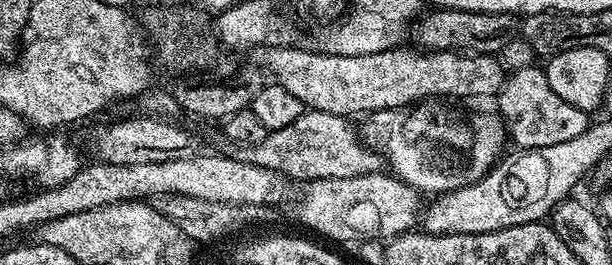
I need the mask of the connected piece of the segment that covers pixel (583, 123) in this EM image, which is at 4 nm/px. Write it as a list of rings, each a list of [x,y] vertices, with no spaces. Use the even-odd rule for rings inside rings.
[[[534,63],[513,70],[503,80],[502,88],[496,94],[497,101],[496,109],[505,124],[509,140],[513,144],[515,141],[519,145],[517,148],[522,151],[552,147],[552,143],[576,139],[576,135],[584,135],[584,131],[592,124],[585,111],[580,107],[572,107],[572,103],[564,103],[564,99],[552,91],[545,68]]]

